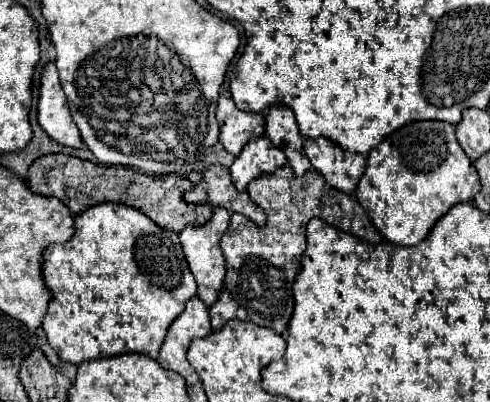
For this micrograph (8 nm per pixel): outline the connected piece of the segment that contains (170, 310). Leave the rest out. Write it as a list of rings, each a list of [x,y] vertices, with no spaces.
[[[96,204],[96,206],[88,208],[84,214],[76,216],[74,228],[76,228],[76,232],[74,232],[72,240],[68,240],[66,244],[50,244],[44,250],[46,252],[44,254],[44,280],[46,280],[46,286],[52,290],[54,302],[58,302],[58,304],[48,306],[48,312],[42,320],[42,328],[48,336],[50,346],[56,350],[56,354],[62,360],[66,360],[70,364],[80,364],[80,362],[86,362],[86,360],[108,358],[108,356],[118,356],[118,354],[128,354],[128,352],[140,352],[140,354],[146,354],[146,356],[156,360],[168,326],[182,314],[186,302],[196,296],[196,280],[194,280],[194,276],[192,276],[192,272],[186,264],[186,258],[182,254],[178,234],[174,234],[170,230],[164,230],[164,228],[158,228],[148,216],[144,216],[142,212],[138,212],[130,206],[124,206],[124,204]]]

